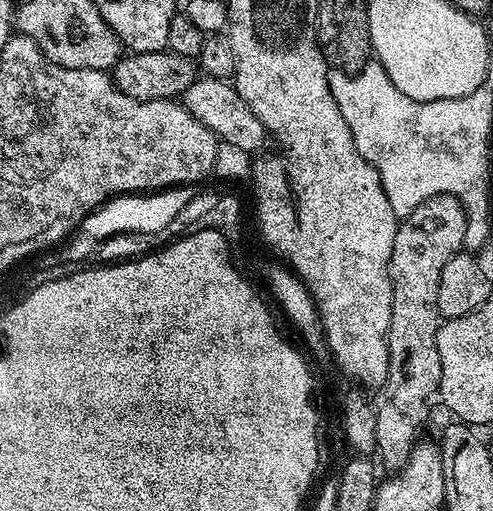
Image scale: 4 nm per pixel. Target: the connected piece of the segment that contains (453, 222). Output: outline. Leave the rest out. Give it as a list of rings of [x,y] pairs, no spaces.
[[[437,195],[421,203],[412,214],[398,224],[396,241],[390,258],[390,284],[392,285],[392,317],[386,334],[388,341],[388,377],[376,398],[376,455],[389,469],[404,466],[410,460],[410,450],[419,442],[422,426],[430,415],[430,398],[438,395],[440,385],[440,353],[436,349],[436,333],[440,316],[436,293],[440,293],[440,273],[453,255],[463,250],[466,242],[466,210],[451,195]]]

